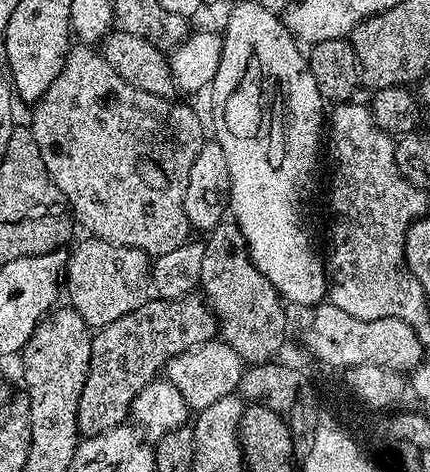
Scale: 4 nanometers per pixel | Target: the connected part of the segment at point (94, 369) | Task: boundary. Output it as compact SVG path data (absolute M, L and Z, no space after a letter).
M197 292L178 300L148 299L136 311L101 326L90 343L90 366L80 395L77 425L81 436L95 437L127 424L136 395L165 370L176 355L219 336L218 320Z

